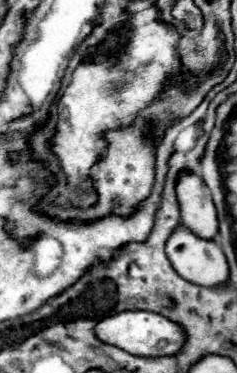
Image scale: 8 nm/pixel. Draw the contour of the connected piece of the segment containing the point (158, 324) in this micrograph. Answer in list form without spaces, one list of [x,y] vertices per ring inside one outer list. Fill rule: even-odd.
[[[122,311],[116,317],[104,317],[102,321],[96,323],[94,333],[100,341],[114,345],[118,349],[124,349],[132,355],[140,355],[140,357],[174,355],[180,351],[180,347],[184,343],[182,329],[176,323],[172,323],[166,317],[152,313],[152,311]]]

